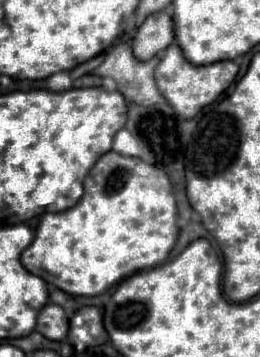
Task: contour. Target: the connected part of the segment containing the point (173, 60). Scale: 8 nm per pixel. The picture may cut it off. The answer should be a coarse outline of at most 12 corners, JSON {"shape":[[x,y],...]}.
{"shape":[[179,44],[155,78],[179,118],[193,118],[235,82],[233,60],[195,66]]}

